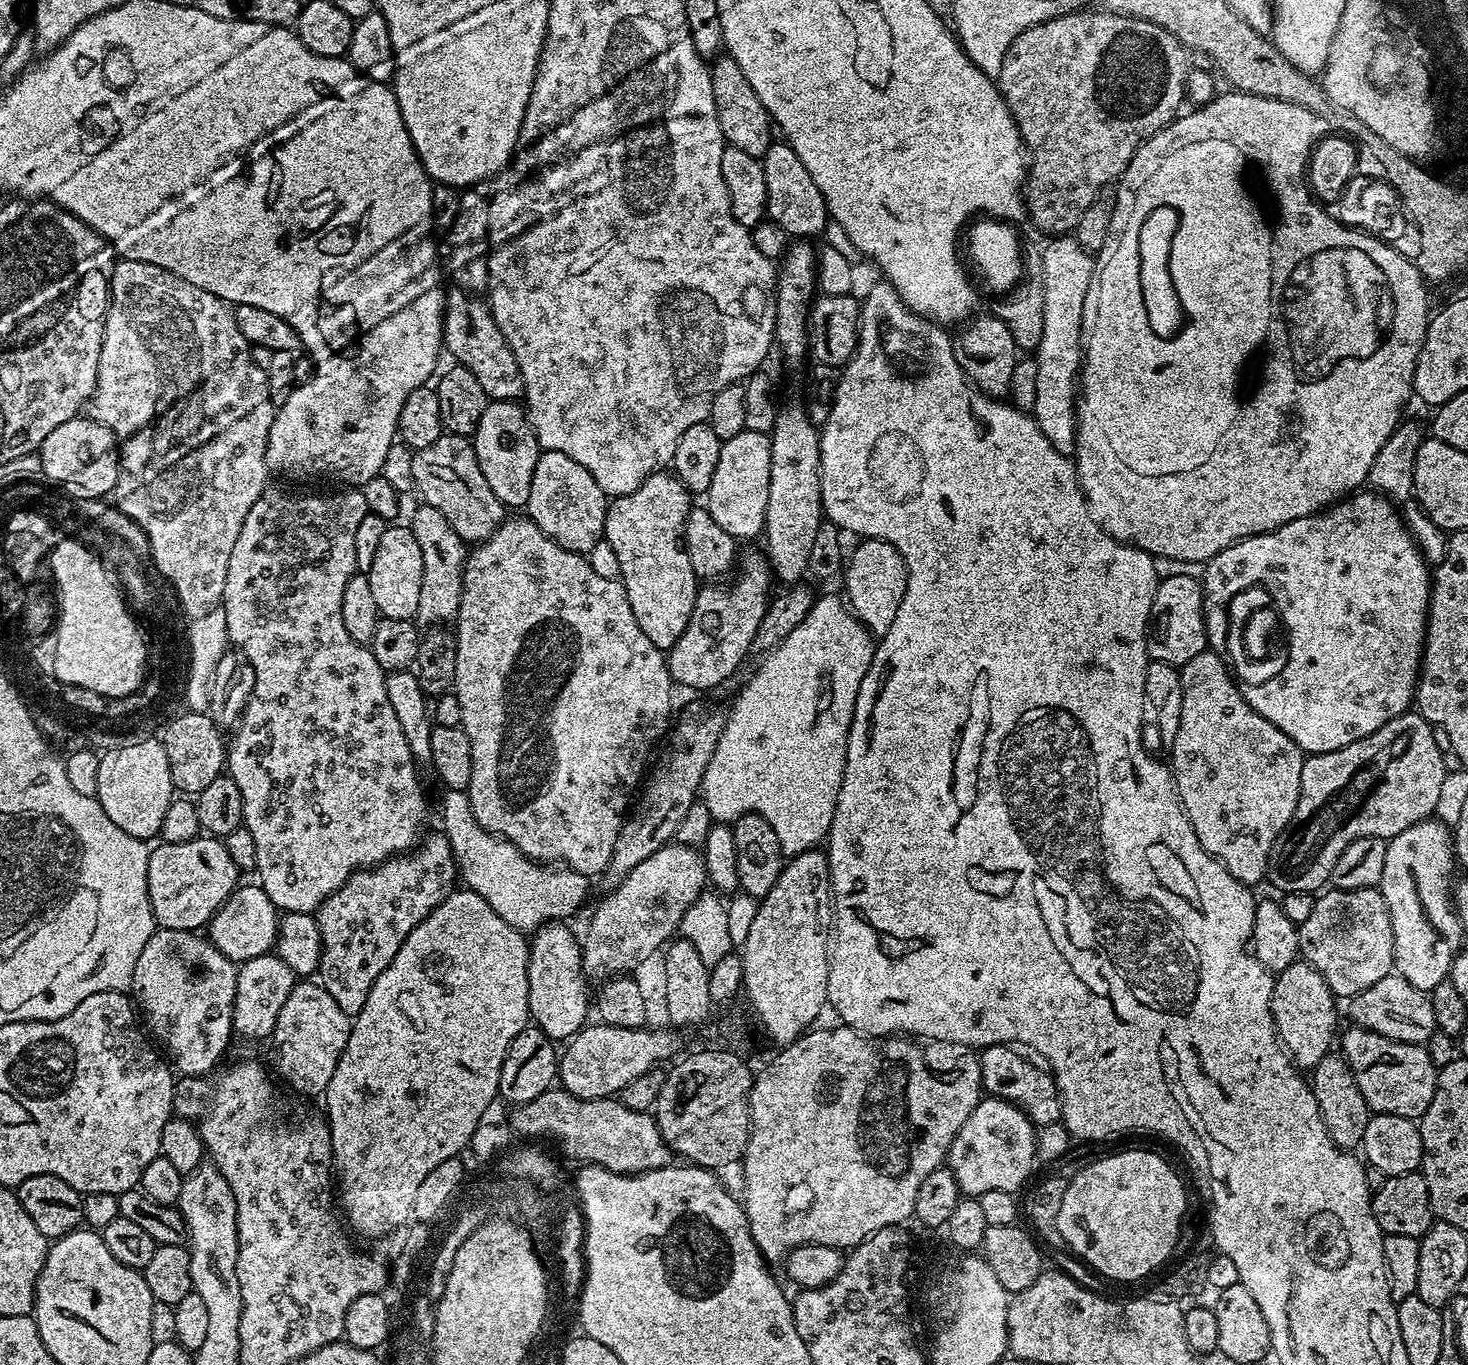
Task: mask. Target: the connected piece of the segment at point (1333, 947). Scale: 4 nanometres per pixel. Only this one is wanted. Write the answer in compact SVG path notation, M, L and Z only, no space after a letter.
M1332 888L1325 891L1316 896L1310 918L1306 918L1306 922L1302 922L1298 927L1302 959L1310 966L1314 966L1318 974L1322 974L1333 996L1337 998L1357 996L1362 994L1362 990L1370 990L1374 982L1382 982L1382 978L1393 975L1394 930L1390 926L1390 914L1386 910L1386 902L1376 888L1359 888L1358 890Z

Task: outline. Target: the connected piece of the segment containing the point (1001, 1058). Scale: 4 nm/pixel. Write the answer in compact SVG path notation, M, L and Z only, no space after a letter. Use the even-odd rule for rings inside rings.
M995 1044L979 1053L980 1083L988 1096L997 1096L1021 1108L1033 1125L1055 1124L1061 1119L1056 1079L1047 1067L1031 1064L1023 1051L1007 1044ZM1040 1067L1040 1068L1039 1068Z

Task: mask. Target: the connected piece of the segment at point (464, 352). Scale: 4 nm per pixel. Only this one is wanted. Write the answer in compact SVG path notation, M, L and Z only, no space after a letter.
M453 287L444 301L444 348L457 365L468 368L478 378L489 401L519 401L523 397L524 379L518 358L514 358L514 350L510 350L506 338L502 338L502 330L498 330L498 322L494 322L491 307L463 288Z

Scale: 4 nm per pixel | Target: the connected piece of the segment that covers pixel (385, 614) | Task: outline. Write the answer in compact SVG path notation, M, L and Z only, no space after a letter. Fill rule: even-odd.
M390 526L386 534L382 534L374 562L370 562L370 570L366 575L370 590L374 593L374 602L378 602L378 610L383 619L416 620L418 597L422 595L422 550L411 527Z

